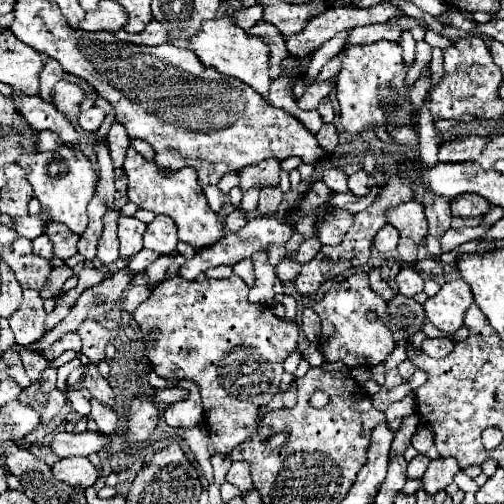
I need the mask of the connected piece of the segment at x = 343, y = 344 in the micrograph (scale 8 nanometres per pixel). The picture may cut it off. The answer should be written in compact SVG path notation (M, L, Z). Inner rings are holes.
M356 272L336 284L322 300L312 302L314 312L322 320L320 334L320 352L326 362L342 360L346 366L376 366L384 362L394 350L392 330L384 324L382 316L386 310L386 302L370 288L368 274ZM368 312L374 312L374 320L368 320Z

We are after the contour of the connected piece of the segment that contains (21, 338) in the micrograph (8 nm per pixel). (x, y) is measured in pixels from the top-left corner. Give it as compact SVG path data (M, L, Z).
M26 290L22 298L22 306L16 314L10 316L10 328L16 336L18 344L32 344L42 336L46 312L42 308L42 298L36 290Z

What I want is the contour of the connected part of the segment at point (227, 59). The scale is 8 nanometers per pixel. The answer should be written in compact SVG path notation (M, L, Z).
M224 16L220 20L202 22L202 30L198 30L198 34L194 34L194 38L190 38L188 48L192 52L196 52L198 60L204 66L218 68L218 72L238 78L238 80L246 82L248 86L252 86L258 94L268 96L268 86L272 82L268 76L268 46L260 38L248 36L242 28L232 24L232 20L228 16Z

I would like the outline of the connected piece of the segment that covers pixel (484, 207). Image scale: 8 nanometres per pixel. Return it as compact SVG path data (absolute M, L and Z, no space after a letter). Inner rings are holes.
M462 194L454 200L450 200L450 210L452 210L452 216L470 218L470 216L486 214L490 210L490 204L486 202L486 198L482 198L478 194Z

